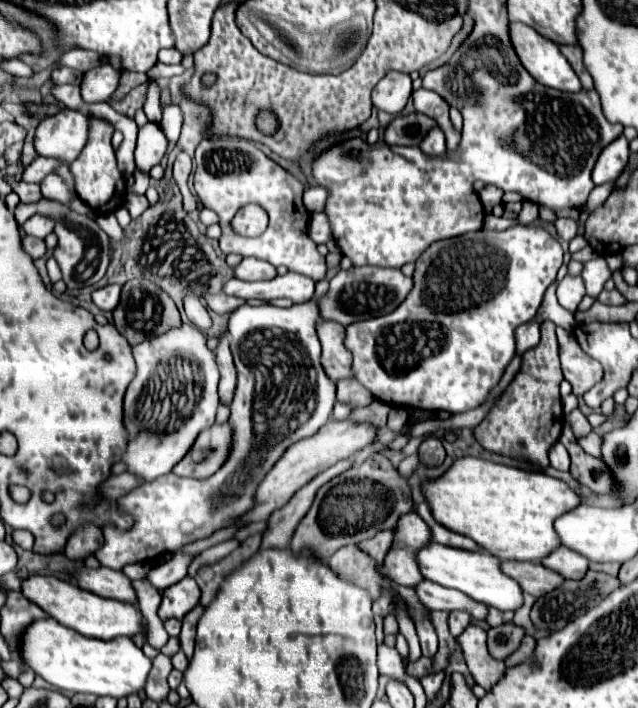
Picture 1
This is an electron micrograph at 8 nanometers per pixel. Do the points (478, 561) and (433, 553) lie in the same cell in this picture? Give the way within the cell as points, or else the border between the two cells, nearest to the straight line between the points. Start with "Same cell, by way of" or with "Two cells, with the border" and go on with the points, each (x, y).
Same cell, by way of (454, 566)

